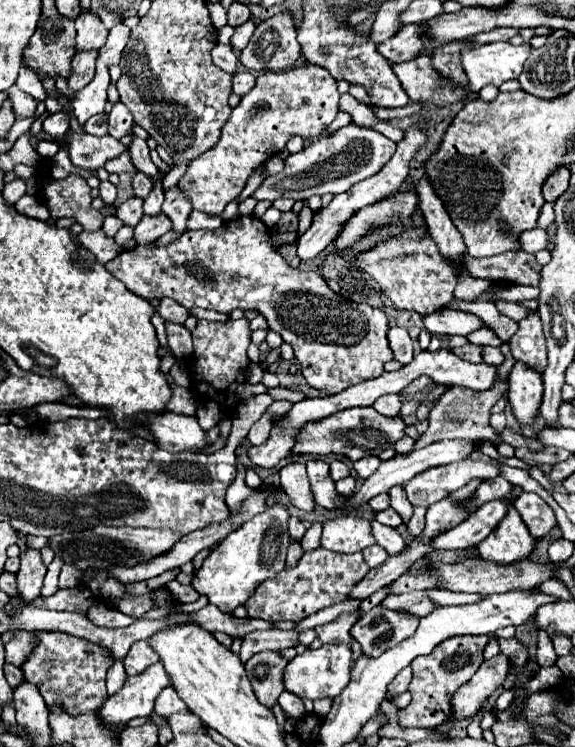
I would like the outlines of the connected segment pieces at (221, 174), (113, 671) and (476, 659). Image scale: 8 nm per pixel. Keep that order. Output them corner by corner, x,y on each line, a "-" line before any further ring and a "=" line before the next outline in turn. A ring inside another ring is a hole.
302,63
282,73
260,73
252,91
240,99
240,105
222,127
220,141
188,165
178,187
188,195
194,209
220,215
242,193
248,177
286,147
290,135
320,137
338,115
338,99
336,81
322,67
=
116,659
112,665
110,665
110,669
108,669
108,677
106,677
106,685
110,687
110,691
114,693
114,689
120,689
126,679
126,675
124,675
124,667
122,667
122,661
120,659
=
488,635
476,637
452,637
438,643
434,651
426,657
416,657
412,661
412,683
408,691
412,693
412,703
398,713
402,727
428,727
436,729
452,717
452,695
472,679
478,667
484,661
484,647
488,643

